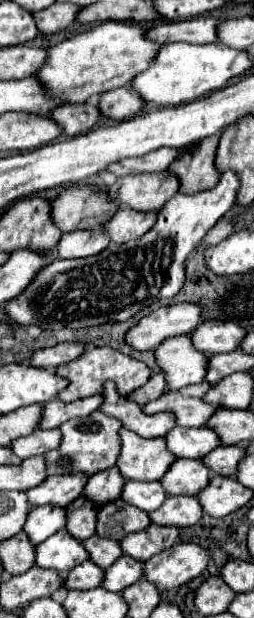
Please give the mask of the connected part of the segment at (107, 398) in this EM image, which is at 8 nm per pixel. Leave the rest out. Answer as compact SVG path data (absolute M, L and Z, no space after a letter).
M105 382L101 394L103 394L103 404L99 410L105 416L121 420L121 424L127 430L135 432L141 438L159 438L175 426L175 422L171 422L169 414L153 414L153 416L143 414L139 404L125 400L125 396L117 394L113 382Z

